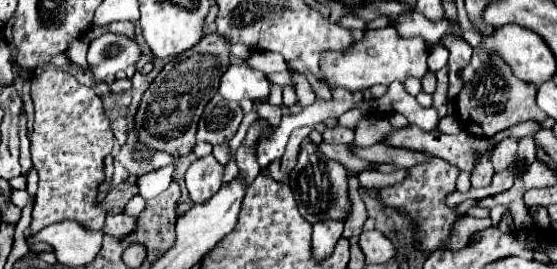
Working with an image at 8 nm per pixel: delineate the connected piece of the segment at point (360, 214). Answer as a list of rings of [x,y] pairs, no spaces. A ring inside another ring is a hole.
[[[347,169],[347,179],[349,185],[349,197],[351,199],[352,207],[351,214],[348,217],[348,221],[344,223],[344,233],[342,237],[344,239],[350,239],[350,237],[358,237],[363,231],[363,225],[368,219],[365,204],[359,194],[359,181],[357,174]]]

